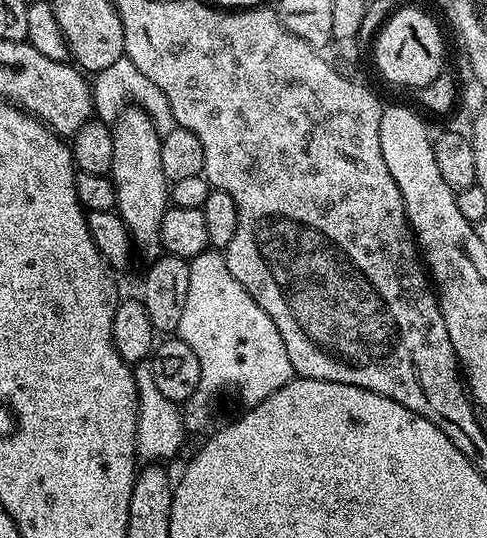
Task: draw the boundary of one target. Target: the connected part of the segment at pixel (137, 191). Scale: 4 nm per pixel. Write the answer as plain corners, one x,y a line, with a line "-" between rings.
127,106
112,126
112,166
108,173
116,190
116,211
130,232
133,247
147,261
158,259
162,252
160,222
171,203
170,188
160,166
160,146
163,136
143,108

